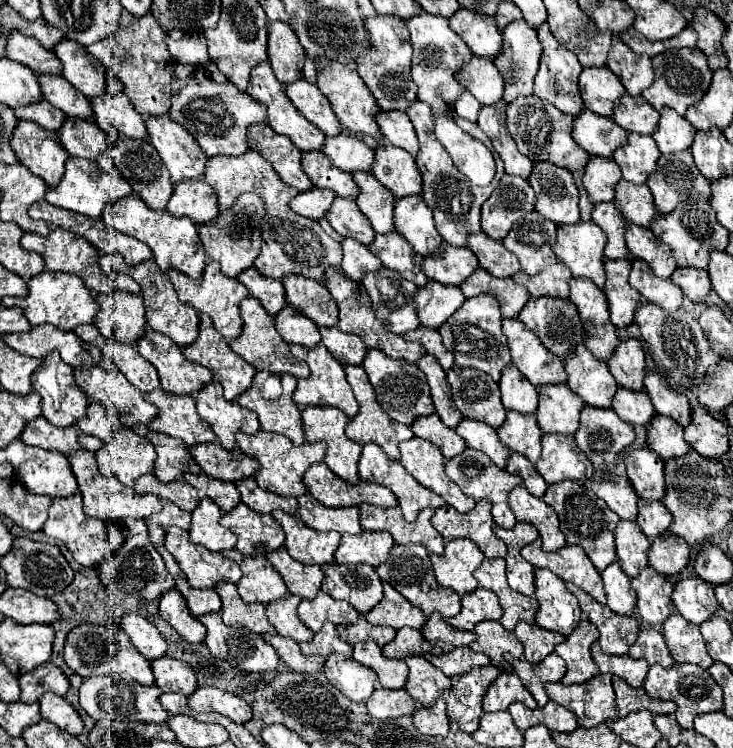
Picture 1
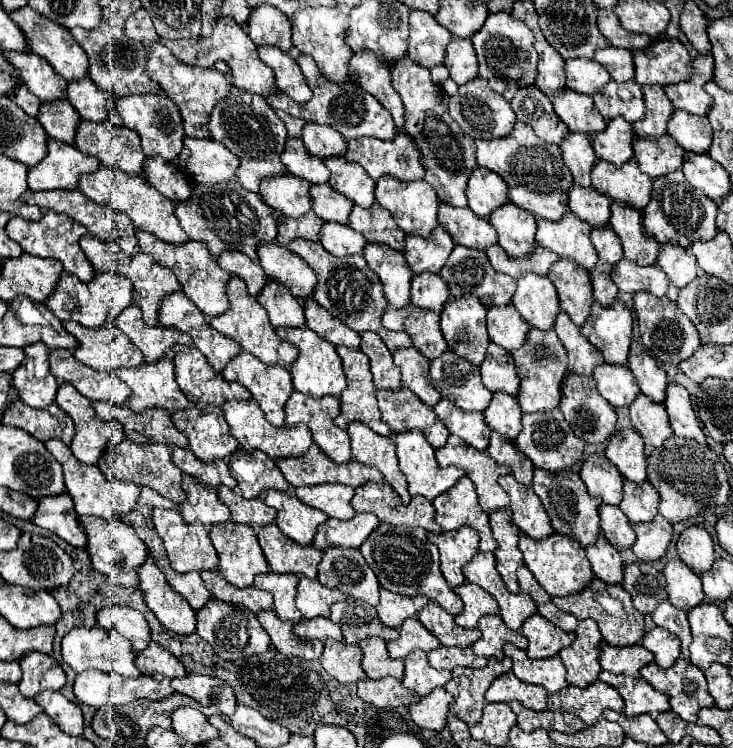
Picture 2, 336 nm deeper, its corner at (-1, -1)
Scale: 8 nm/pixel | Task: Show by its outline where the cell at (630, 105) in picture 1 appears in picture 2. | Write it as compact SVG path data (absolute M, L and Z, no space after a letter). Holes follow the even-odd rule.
M610 80L604 90L598 90L598 94L594 94L594 104L606 120L622 116L630 124L638 122L646 112L642 88L634 80L628 80L624 84Z

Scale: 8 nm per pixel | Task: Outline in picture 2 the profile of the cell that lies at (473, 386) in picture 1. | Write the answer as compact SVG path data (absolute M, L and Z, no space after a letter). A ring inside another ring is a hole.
M450 350L430 364L430 374L442 398L452 400L462 412L484 412L492 400L492 392L482 384L480 370Z

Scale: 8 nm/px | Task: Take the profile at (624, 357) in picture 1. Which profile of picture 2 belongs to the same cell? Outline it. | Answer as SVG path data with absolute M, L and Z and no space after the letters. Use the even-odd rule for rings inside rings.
M618 300L610 308L594 302L582 334L604 354L608 364L624 366L632 342L632 312Z

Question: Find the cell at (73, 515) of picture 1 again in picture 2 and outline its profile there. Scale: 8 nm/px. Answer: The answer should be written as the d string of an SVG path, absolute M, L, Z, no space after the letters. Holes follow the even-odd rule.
M68 494L42 498L32 522L44 530L58 534L70 546L86 546L86 532L78 522L78 514L74 514L74 502Z

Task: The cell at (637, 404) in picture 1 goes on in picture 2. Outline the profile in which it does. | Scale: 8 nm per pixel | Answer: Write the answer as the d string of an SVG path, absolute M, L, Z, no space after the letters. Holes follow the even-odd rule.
M602 364L598 370L594 370L594 380L600 396L606 398L614 408L630 406L640 394L638 380L630 374L628 366Z

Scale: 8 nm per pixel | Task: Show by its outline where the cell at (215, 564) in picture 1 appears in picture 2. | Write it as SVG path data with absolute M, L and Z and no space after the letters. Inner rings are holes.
M154 510L152 512L152 522L156 532L160 534L160 538L164 540L164 548L168 552L168 560L170 566L176 572L204 572L204 570L218 570L218 556L216 550L212 546L212 540L208 536L206 526L202 526L202 522L194 522L194 524L186 524L182 522L182 516L178 510Z

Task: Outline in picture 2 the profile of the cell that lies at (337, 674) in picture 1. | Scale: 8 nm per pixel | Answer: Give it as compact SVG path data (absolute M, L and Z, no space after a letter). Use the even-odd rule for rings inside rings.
M324 642L324 652L320 660L324 670L340 684L356 684L368 678L360 666L360 658L362 658L360 652L362 650L358 644Z

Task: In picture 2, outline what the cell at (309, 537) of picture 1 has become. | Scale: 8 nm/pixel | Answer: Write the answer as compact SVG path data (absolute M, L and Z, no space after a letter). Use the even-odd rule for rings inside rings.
M292 488L286 492L268 490L264 494L264 502L276 508L278 528L298 546L310 546L318 528L328 520L326 514L302 504Z

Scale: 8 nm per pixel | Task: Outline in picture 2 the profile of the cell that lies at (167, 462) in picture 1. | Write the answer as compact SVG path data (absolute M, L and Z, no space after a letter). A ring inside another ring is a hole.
M94 402L94 408L102 418L118 418L126 438L136 444L158 442L180 448L188 446L188 438L174 428L170 412L166 410L146 410L146 414L136 414L126 406L114 406L110 402Z

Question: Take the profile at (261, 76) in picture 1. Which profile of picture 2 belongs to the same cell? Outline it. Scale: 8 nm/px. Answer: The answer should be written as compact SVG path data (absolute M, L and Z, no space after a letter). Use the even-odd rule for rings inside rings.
M222 18L222 22L218 22L214 34L206 42L192 42L190 44L190 66L210 68L216 60L224 60L230 66L232 82L234 82L236 88L248 90L248 92L258 94L262 98L268 98L270 94L278 92L272 70L258 58L258 48L254 46L254 42L250 42L250 38L244 32L244 28L240 28L230 18Z

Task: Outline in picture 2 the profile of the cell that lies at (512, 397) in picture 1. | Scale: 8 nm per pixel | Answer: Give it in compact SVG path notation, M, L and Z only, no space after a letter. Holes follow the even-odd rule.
M494 342L488 346L486 360L480 366L482 382L490 392L506 392L510 396L518 394L520 378L514 366L514 358L506 354L506 350L498 348Z

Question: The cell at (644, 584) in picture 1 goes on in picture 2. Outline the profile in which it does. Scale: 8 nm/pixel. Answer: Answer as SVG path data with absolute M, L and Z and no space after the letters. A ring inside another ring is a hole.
M634 562L624 566L622 586L632 596L634 608L642 614L654 612L654 608L668 598L666 580L652 562Z

